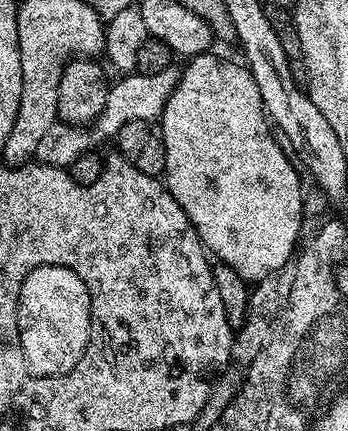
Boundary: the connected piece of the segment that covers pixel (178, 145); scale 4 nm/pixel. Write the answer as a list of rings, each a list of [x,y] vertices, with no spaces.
[[[213,52],[194,54],[186,62],[189,63],[180,71],[177,87],[159,119],[165,145],[163,181],[183,212],[187,212],[206,251],[213,256],[218,254],[239,277],[256,284],[273,271],[290,265],[302,241],[301,178],[285,155],[286,147],[269,135],[271,122],[259,96],[259,84],[255,84],[249,69],[240,61],[216,58]]]

